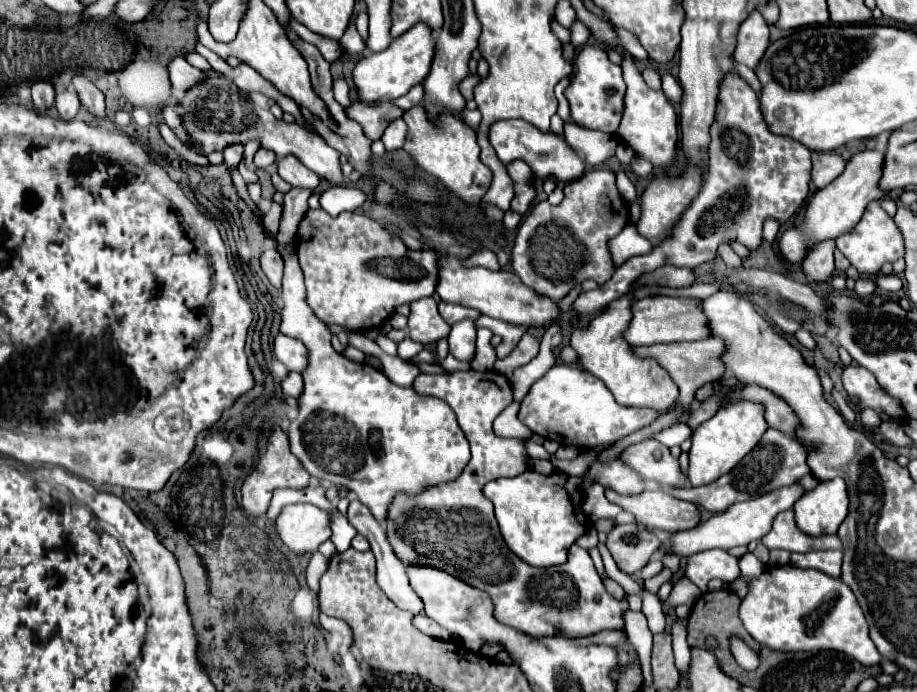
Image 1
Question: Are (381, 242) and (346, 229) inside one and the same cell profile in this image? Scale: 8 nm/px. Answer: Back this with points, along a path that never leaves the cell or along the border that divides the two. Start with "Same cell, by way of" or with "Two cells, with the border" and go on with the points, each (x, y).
Same cell, by way of (356, 227)

